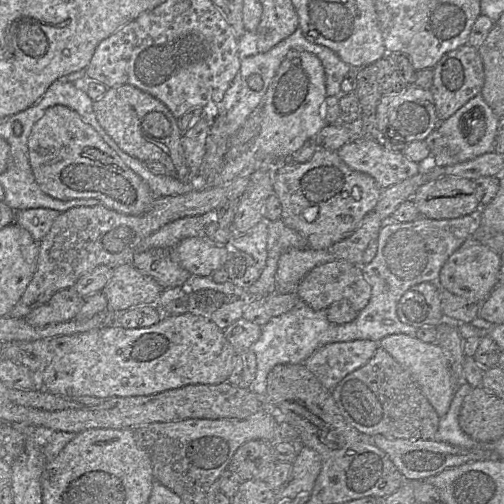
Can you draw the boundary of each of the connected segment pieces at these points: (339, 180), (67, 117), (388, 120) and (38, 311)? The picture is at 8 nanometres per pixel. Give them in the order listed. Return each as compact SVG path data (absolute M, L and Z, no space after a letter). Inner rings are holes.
M317 149L312 158L304 163L288 160L286 165L273 173L273 189L281 202L281 220L302 235L309 248L314 250L330 250L332 245L348 237L363 218L375 210L383 191L373 177L350 168L337 151L324 149Z
M63 105L46 109L34 124L28 138L28 156L41 190L59 200L97 199L108 209L138 216L148 211L156 198L97 132L77 112Z
M416 85L383 96L376 115L379 130L387 136L388 129L397 130L407 143L425 140L440 122L430 89Z
M74 287L61 290L47 302L34 309L24 319L34 327L67 322L77 316L83 306L83 299Z

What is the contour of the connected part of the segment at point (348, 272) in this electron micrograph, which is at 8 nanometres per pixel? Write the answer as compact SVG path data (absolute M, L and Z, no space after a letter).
M336 259L310 271L298 284L296 294L313 310L326 310L330 322L342 325L352 322L367 306L371 286L364 278L361 266Z

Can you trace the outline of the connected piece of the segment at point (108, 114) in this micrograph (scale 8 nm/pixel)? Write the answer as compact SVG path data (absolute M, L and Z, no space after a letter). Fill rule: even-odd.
M120 85L108 87L104 95L93 102L93 110L99 125L123 152L142 162L163 164L166 175L181 182L193 179L186 164L178 119L160 100L134 86Z

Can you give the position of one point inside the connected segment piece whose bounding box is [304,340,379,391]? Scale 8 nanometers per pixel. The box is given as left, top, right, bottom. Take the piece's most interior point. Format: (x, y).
(331, 363)

